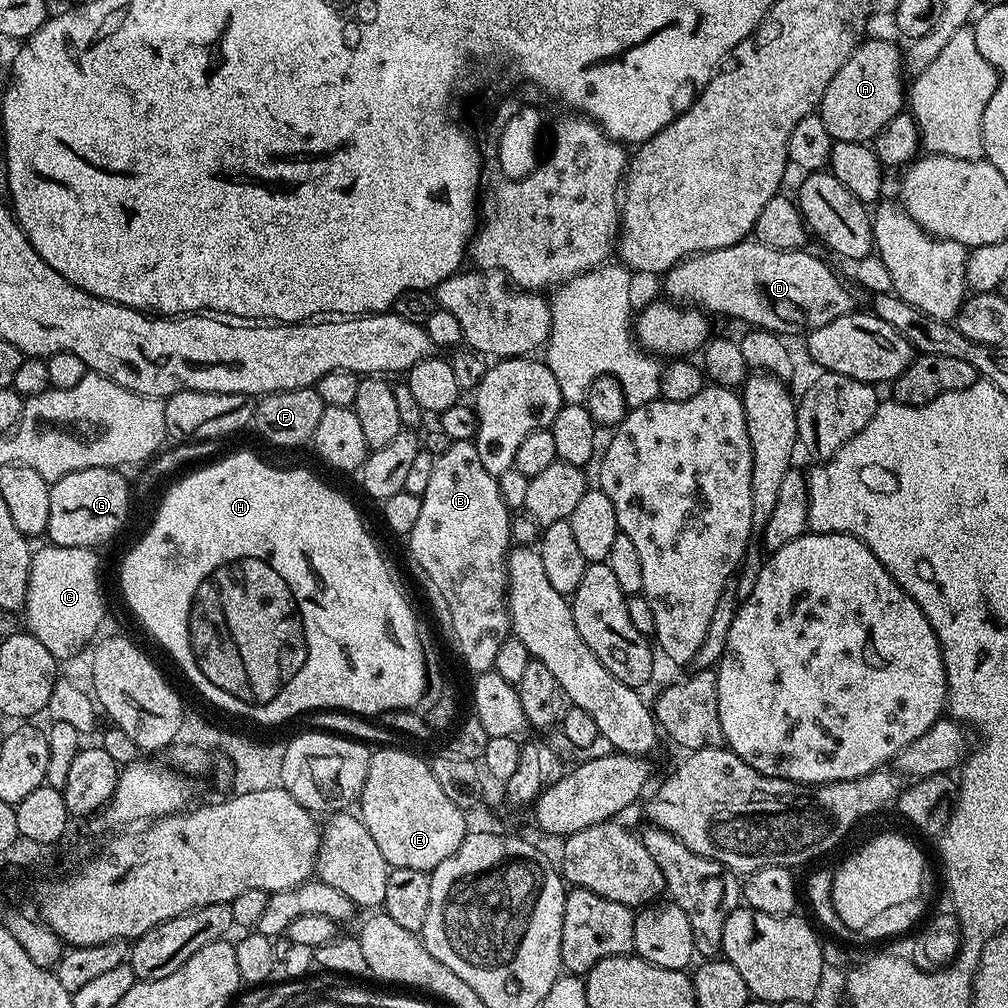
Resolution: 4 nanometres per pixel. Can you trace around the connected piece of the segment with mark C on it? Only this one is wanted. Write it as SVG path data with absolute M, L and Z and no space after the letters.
M49 543L32 553L26 602L22 609L23 627L50 654L61 662L91 645L96 630L106 614L104 596L100 593L100 560L90 548L71 548Z

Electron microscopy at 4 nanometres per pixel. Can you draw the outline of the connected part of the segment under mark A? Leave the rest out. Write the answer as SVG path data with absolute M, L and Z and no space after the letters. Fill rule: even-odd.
M867 40L856 45L850 58L842 62L842 70L830 78L826 94L822 94L818 115L826 122L833 141L871 142L882 126L905 107L906 73L901 49L888 40Z

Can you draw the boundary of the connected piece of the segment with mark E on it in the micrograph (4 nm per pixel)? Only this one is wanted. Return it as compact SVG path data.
M380 746L369 755L366 782L358 801L358 815L366 830L370 830L370 838L374 838L388 865L431 873L433 868L446 862L458 846L462 846L466 835L466 812L446 798L427 759L423 760L412 752L403 752L401 748Z

